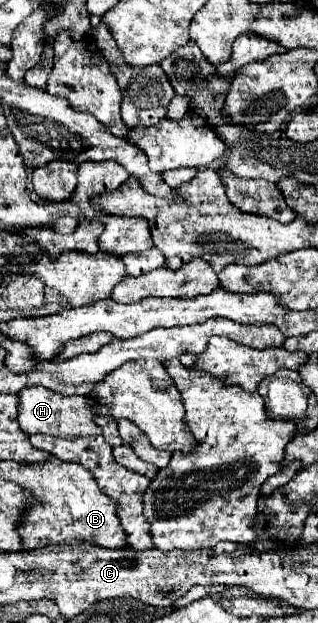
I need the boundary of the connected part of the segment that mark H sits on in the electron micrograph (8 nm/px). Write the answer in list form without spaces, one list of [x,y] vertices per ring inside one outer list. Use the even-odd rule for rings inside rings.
[[[27,387],[19,393],[19,425],[27,435],[41,433],[43,435],[59,435],[59,437],[81,437],[81,435],[99,435],[101,427],[93,421],[93,409],[87,403],[87,397],[81,395],[59,395],[55,391],[47,391],[45,387]]]

